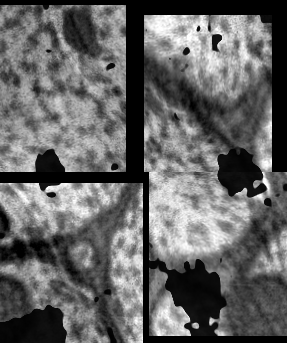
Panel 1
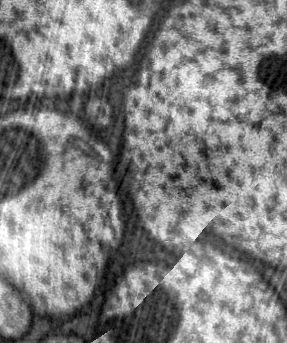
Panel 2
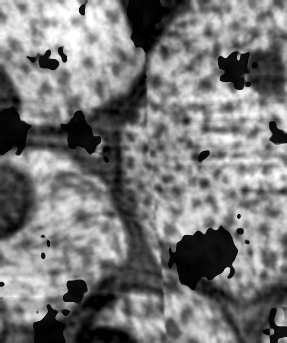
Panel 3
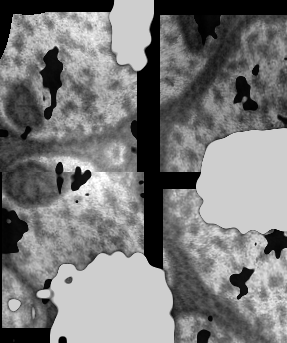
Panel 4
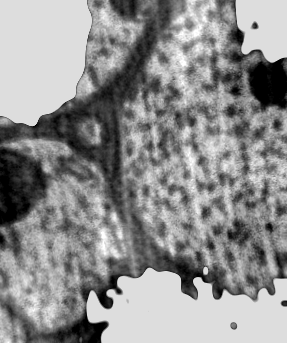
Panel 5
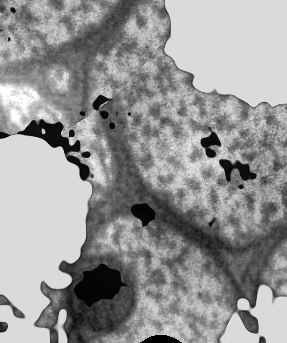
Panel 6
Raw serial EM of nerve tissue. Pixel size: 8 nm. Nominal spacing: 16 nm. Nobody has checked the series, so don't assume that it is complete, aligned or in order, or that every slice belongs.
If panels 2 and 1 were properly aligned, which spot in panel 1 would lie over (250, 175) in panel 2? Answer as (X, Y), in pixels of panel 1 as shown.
(80, 136)

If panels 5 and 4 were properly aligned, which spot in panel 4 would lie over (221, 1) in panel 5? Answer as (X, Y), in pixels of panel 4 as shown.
(273, 33)

